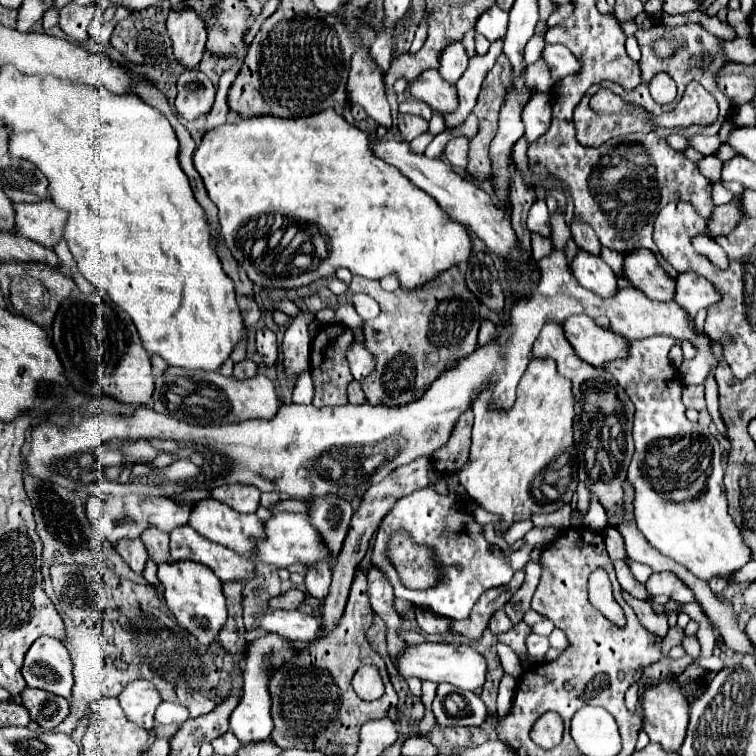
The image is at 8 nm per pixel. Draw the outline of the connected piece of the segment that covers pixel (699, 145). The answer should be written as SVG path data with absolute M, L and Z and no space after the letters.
M692 136L690 146L694 150L702 152L704 156L714 156L718 152L718 148L722 146L722 140L718 136Z

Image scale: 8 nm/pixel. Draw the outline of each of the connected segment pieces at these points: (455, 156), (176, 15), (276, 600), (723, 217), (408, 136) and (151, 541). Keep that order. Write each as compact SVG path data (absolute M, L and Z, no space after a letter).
M464 138L450 140L446 144L444 154L446 154L450 164L454 164L458 168L466 168L466 164L468 164L468 140L464 140Z
M184 6L182 10L172 10L166 20L166 28L168 36L172 38L174 56L186 68L198 66L206 46L208 32L204 20L194 12L194 8Z
M290 588L288 592L270 598L268 606L270 608L284 608L284 610L296 610L304 604L304 592L298 588Z
M730 200L728 204L714 208L708 220L708 228L716 236L728 234L732 232L732 228L736 228L736 224L740 224L742 218L744 218L744 212L740 212L740 204L736 204L736 200Z
M400 114L398 116L398 130L402 134L404 140L412 142L416 136L420 136L422 132L428 130L428 122L420 116L412 116L412 114Z
M148 528L142 534L142 542L146 544L148 556L156 562L156 566L164 562L174 562L172 556L168 556L168 536L164 532L156 528Z

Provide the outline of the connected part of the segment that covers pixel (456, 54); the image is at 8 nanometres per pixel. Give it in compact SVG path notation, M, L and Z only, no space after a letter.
M462 42L450 44L440 56L440 74L450 84L458 82L458 78L466 70L466 66L468 66L468 56L466 56Z

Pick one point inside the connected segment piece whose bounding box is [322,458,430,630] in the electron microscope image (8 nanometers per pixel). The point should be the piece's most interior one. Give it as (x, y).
(379, 498)

